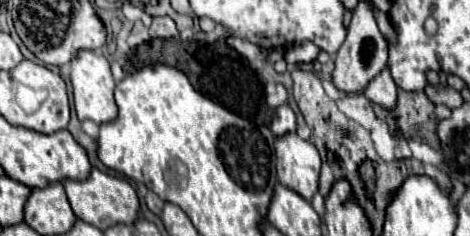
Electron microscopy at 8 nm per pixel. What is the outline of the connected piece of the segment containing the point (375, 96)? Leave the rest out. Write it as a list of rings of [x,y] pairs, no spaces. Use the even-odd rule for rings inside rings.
[[[384,67],[368,85],[366,91],[362,91],[362,95],[366,99],[370,99],[372,103],[394,111],[396,109],[396,101],[398,101],[398,85],[394,83],[392,75],[390,75],[390,67]]]

